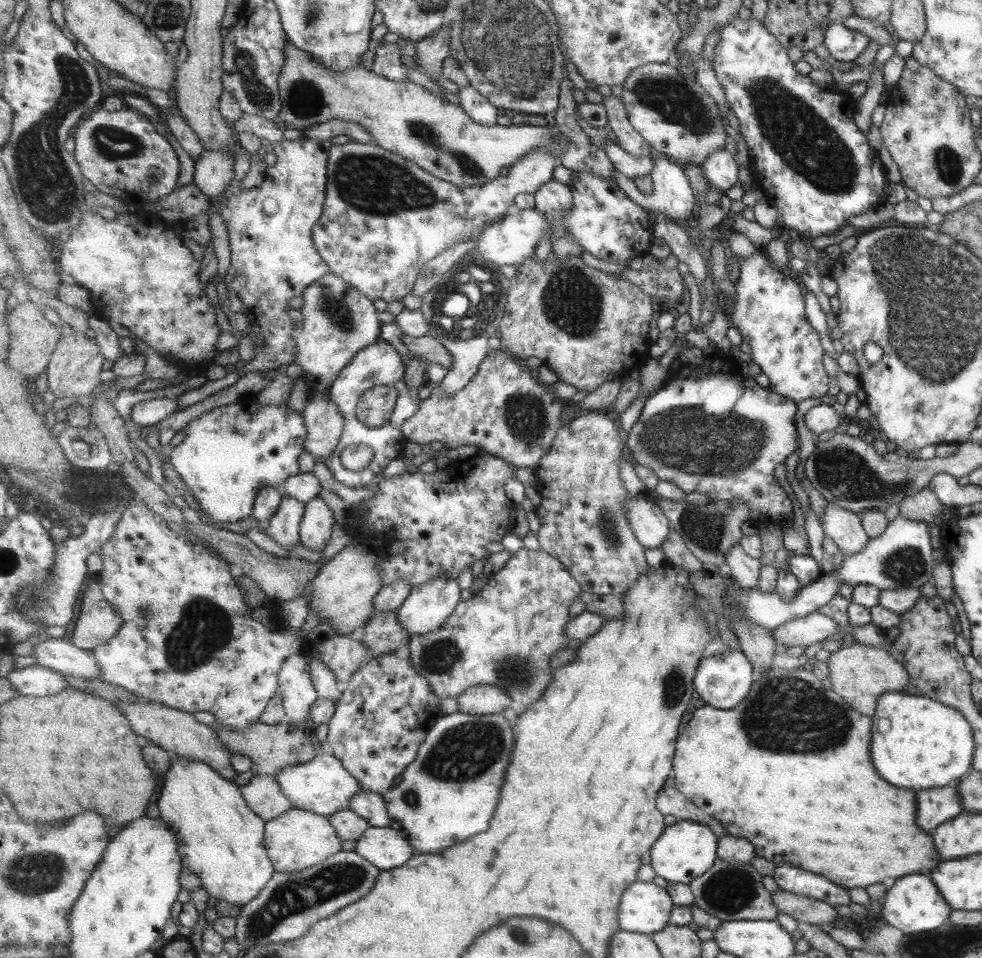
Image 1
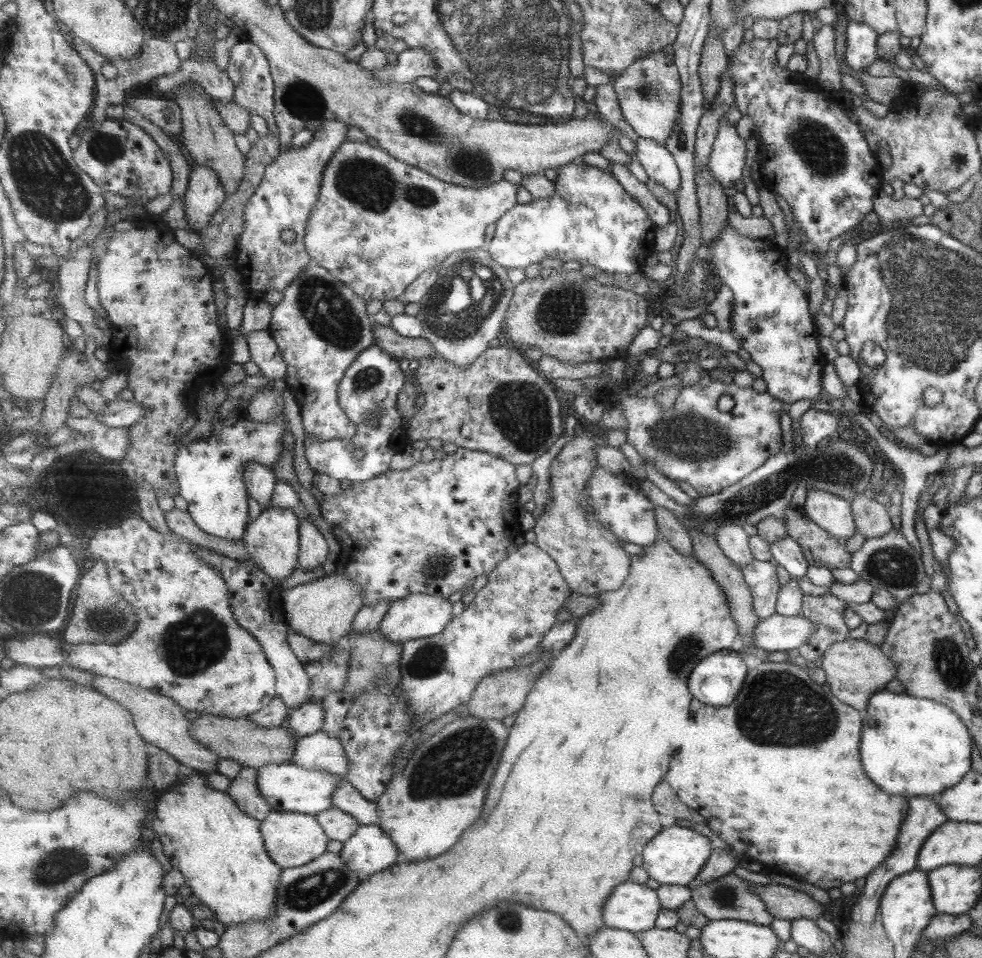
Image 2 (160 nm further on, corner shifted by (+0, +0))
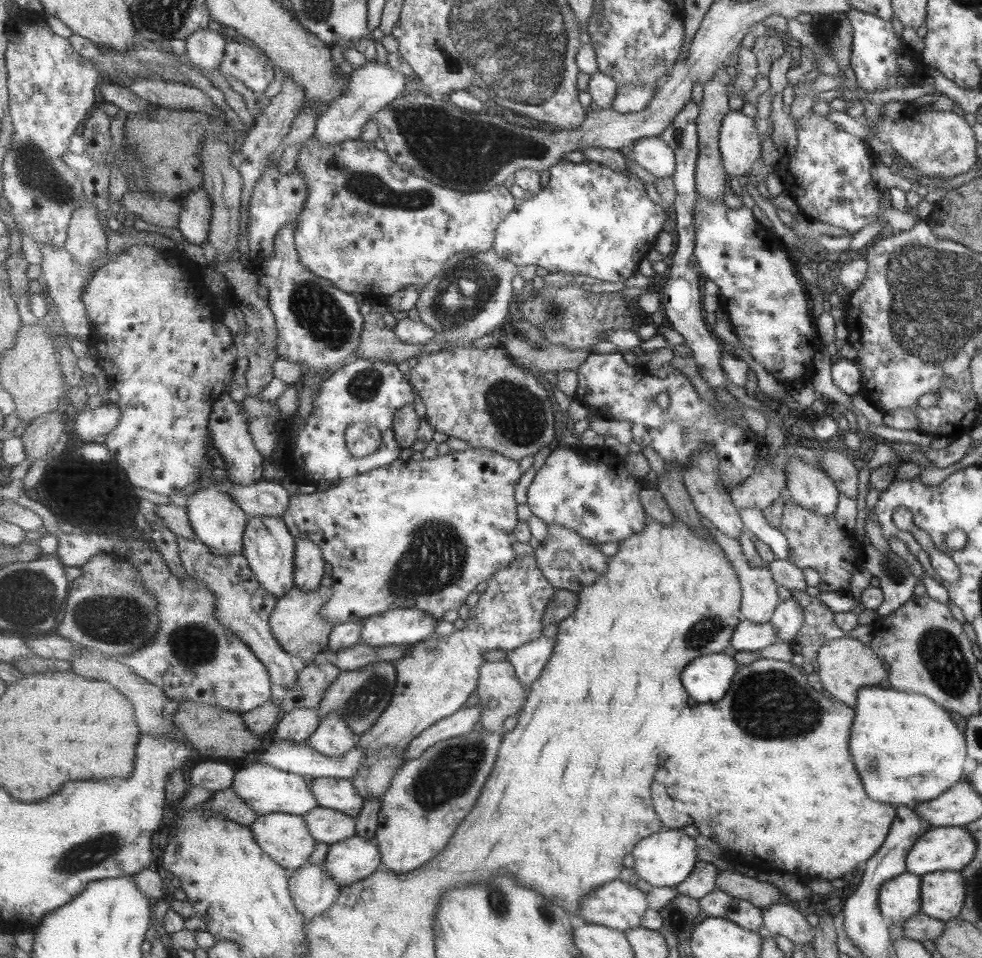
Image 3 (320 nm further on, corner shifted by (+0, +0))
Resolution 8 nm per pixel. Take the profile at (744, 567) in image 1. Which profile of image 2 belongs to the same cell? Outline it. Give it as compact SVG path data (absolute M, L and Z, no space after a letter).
M719 523L714 532L717 546L739 570L753 559L751 548L748 546L748 537L742 526L731 523Z

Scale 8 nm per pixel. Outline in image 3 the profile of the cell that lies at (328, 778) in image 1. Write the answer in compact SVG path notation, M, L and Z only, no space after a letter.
M254 763L249 768L236 772L232 787L259 816L281 812L303 817L310 810L319 807L316 796L311 790L309 778L262 763Z

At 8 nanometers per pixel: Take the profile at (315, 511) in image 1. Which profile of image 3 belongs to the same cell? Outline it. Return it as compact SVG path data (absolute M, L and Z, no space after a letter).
M309 538L296 539L295 544L295 586L299 590L317 590L327 566L323 551Z

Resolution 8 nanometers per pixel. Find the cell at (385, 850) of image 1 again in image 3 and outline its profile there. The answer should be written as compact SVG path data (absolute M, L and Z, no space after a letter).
M355 835L330 845L324 865L338 886L348 887L364 881L380 868L380 847L375 839Z

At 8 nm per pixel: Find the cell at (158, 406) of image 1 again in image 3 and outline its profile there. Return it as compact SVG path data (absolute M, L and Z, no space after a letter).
M105 402L95 409L81 410L71 425L75 436L84 443L93 443L97 436L108 436L119 426L121 410L116 402Z

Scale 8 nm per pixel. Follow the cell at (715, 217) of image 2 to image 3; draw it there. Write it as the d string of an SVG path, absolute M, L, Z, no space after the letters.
M723 67L711 77L711 80L703 84L702 101L698 108L698 115L696 116L698 156L694 171L694 184L697 196L710 201L722 201L724 188L726 187L726 174L721 166L721 156L718 150L718 132L724 114L729 112L730 109L728 107L728 96L726 95L726 88L730 82L731 77Z

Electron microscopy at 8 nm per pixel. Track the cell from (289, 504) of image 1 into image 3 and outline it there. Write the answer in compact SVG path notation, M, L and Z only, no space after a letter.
M281 516L250 517L244 536L242 555L250 562L264 589L277 599L283 598L295 587L296 538Z

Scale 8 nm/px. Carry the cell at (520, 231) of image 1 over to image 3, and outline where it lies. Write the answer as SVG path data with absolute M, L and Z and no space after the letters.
M587 160L580 164L563 161L551 167L550 174L549 185L539 194L527 195L517 202L516 210L501 223L493 249L519 268L534 264L549 273L582 274L613 283L626 282L637 274L637 264L645 256L643 252L653 246L666 214L647 198L643 181L637 178L637 174L616 172Z

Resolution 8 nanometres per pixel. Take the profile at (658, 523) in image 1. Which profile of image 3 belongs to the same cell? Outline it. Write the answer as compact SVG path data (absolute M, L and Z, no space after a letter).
M560 446L536 472L528 488L527 503L532 514L548 526L567 526L599 544L620 543L645 526L647 514L639 499L640 490L637 477L629 472L625 458L603 447L576 449Z

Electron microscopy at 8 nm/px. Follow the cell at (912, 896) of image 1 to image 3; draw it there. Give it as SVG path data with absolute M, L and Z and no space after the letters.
M905 872L883 882L879 890L880 914L893 938L901 937L902 922L920 912L920 875Z

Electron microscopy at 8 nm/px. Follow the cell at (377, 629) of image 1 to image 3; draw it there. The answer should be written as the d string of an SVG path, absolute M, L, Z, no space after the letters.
M381 661L361 671L342 671L338 680L327 690L318 709L319 720L325 720L331 712L338 712L347 726L357 735L367 733L389 708L396 694L398 672L393 663Z

